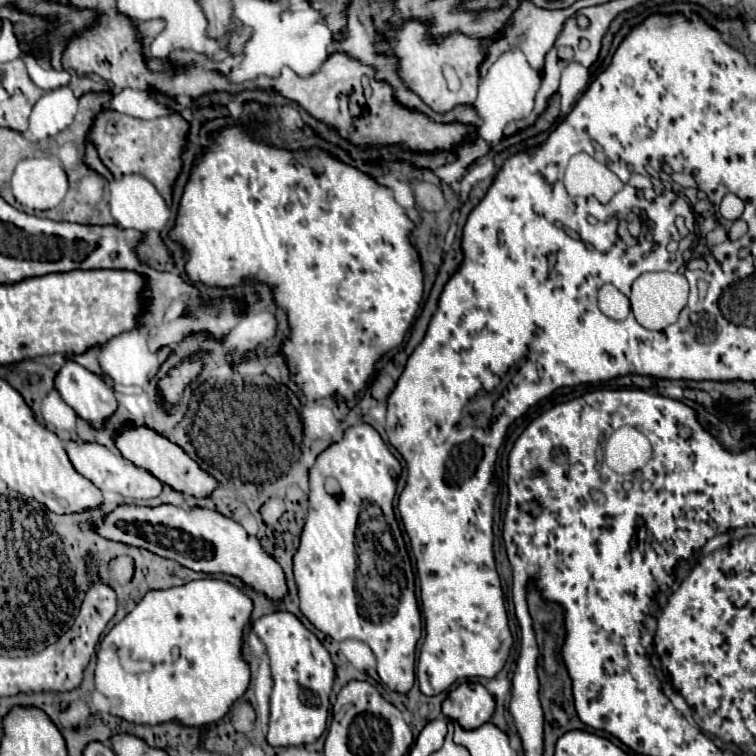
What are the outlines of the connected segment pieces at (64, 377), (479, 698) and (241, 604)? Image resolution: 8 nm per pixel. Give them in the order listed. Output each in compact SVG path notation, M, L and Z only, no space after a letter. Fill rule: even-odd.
M68 360L60 368L54 378L54 388L60 398L92 428L104 428L116 412L116 398L106 382L74 360Z
M462 682L442 704L442 712L466 730L486 724L492 718L494 708L496 702L492 694L480 682Z
M206 578L170 590L154 590L118 622L100 642L96 664L96 690L112 700L110 714L136 724L180 720L186 726L204 726L220 720L250 682L248 664L240 656L242 630L250 622L252 600L236 586Z

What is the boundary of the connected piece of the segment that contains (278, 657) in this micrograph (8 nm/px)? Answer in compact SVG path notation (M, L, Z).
M274 612L270 616L262 616L260 620L254 620L250 624L250 630L264 642L266 654L270 658L270 670L272 670L272 696L270 696L270 728L266 734L266 740L270 746L300 746L300 744L312 744L316 742L324 730L328 720L328 708L330 708L330 692L334 686L336 670L332 664L332 658L328 650L322 646L322 642L304 628L304 624L288 612Z

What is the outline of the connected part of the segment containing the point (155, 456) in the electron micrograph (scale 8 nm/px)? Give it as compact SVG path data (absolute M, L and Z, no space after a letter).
M128 426L116 438L116 446L118 446L118 450L122 452L124 458L128 458L136 466L152 472L158 480L170 484L174 490L178 490L182 494L188 494L188 496L194 496L194 498L208 498L218 488L218 480L214 480L214 476L210 476L206 470L202 470L198 466L198 462L194 462L190 456L186 456L186 452L182 452L182 448L178 448L168 438L156 434L150 428Z

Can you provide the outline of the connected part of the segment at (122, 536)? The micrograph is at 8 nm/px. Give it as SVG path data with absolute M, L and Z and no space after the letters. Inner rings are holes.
M128 504L118 506L112 514L108 514L98 532L108 540L148 548L150 552L176 560L194 572L236 576L246 586L266 596L268 602L282 602L288 596L288 584L282 566L262 548L258 538L246 534L246 530L238 522L218 512L206 508L192 508L186 512L168 504L156 508Z

